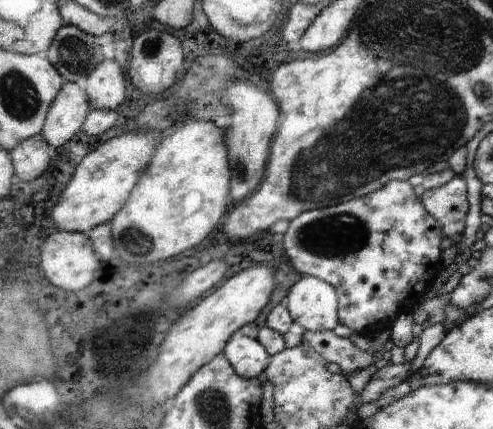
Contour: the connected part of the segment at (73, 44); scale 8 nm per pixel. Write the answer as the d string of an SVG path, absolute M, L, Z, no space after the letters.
M65 22L45 56L69 82L85 84L85 78L105 60L99 52L101 46L105 44L99 44L99 36L91 36L79 26Z

